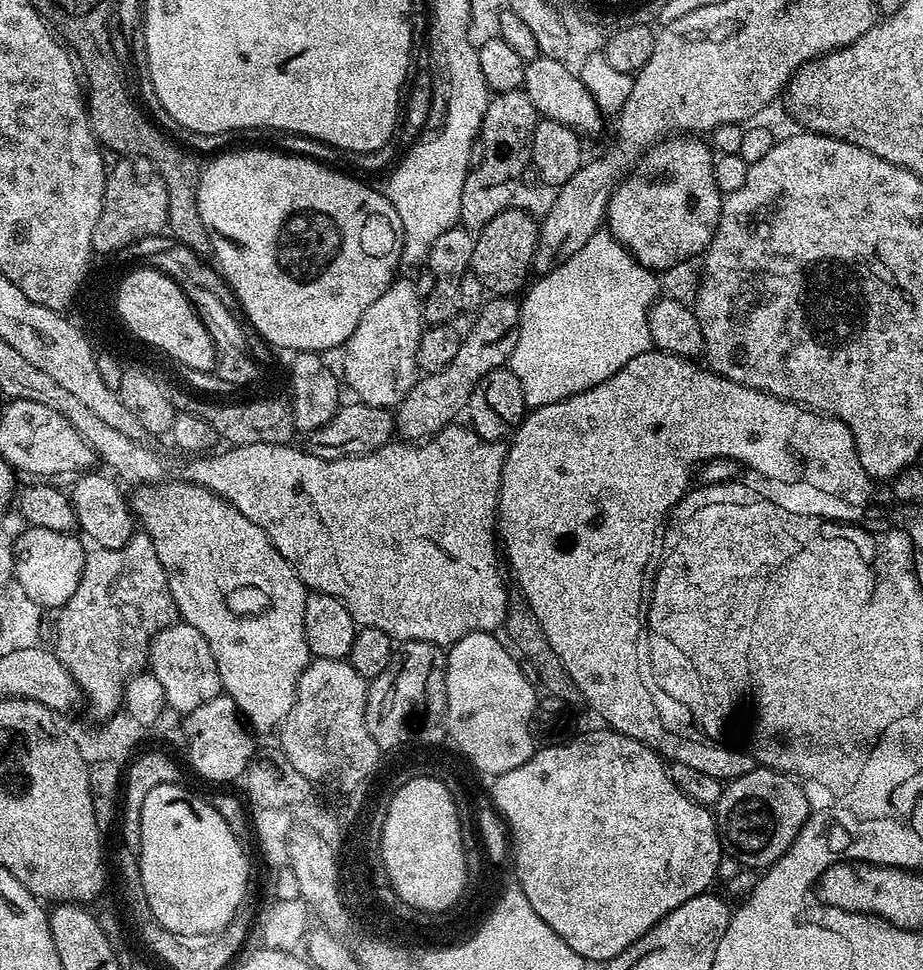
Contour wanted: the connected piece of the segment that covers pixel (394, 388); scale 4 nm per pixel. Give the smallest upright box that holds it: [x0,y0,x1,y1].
[343,278,424,408]

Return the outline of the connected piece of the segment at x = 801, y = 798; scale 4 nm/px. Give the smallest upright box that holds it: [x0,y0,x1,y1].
[714,766,808,869]

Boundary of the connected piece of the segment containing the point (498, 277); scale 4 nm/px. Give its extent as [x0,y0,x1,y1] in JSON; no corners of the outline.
[471,207,540,298]

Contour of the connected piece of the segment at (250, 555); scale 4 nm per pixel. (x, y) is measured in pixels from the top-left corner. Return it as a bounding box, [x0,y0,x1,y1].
[130,482,310,733]

